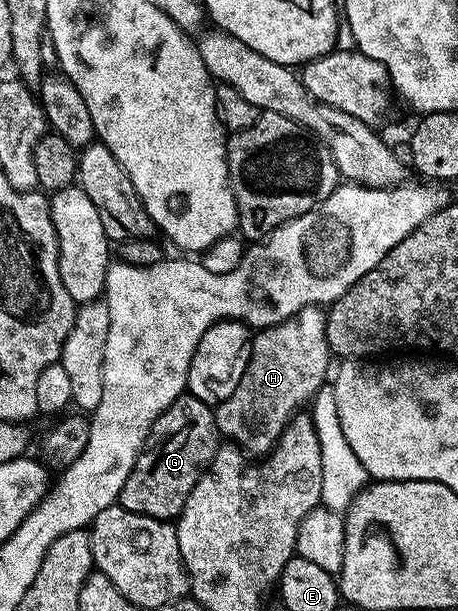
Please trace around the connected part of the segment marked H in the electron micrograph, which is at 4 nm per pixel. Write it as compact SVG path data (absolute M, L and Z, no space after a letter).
M310 307L307 309L300 309L293 317L288 317L283 323L273 325L270 329L260 330L252 338L249 347L249 362L243 371L243 379L239 379L239 387L235 387L235 391L231 391L231 395L226 401L222 401L220 405L216 406L215 416L217 418L217 431L222 438L228 439L232 444L236 445L238 449L244 451L246 454L261 453L257 455L268 455L274 447L277 446L277 440L283 435L283 431L289 426L289 421L295 414L302 412L305 404L316 395L321 389L321 384L326 381L331 373L331 365L329 369L329 361L331 362L331 354L329 351L329 344L327 343L327 335L325 334L325 315L326 310L321 307Z

